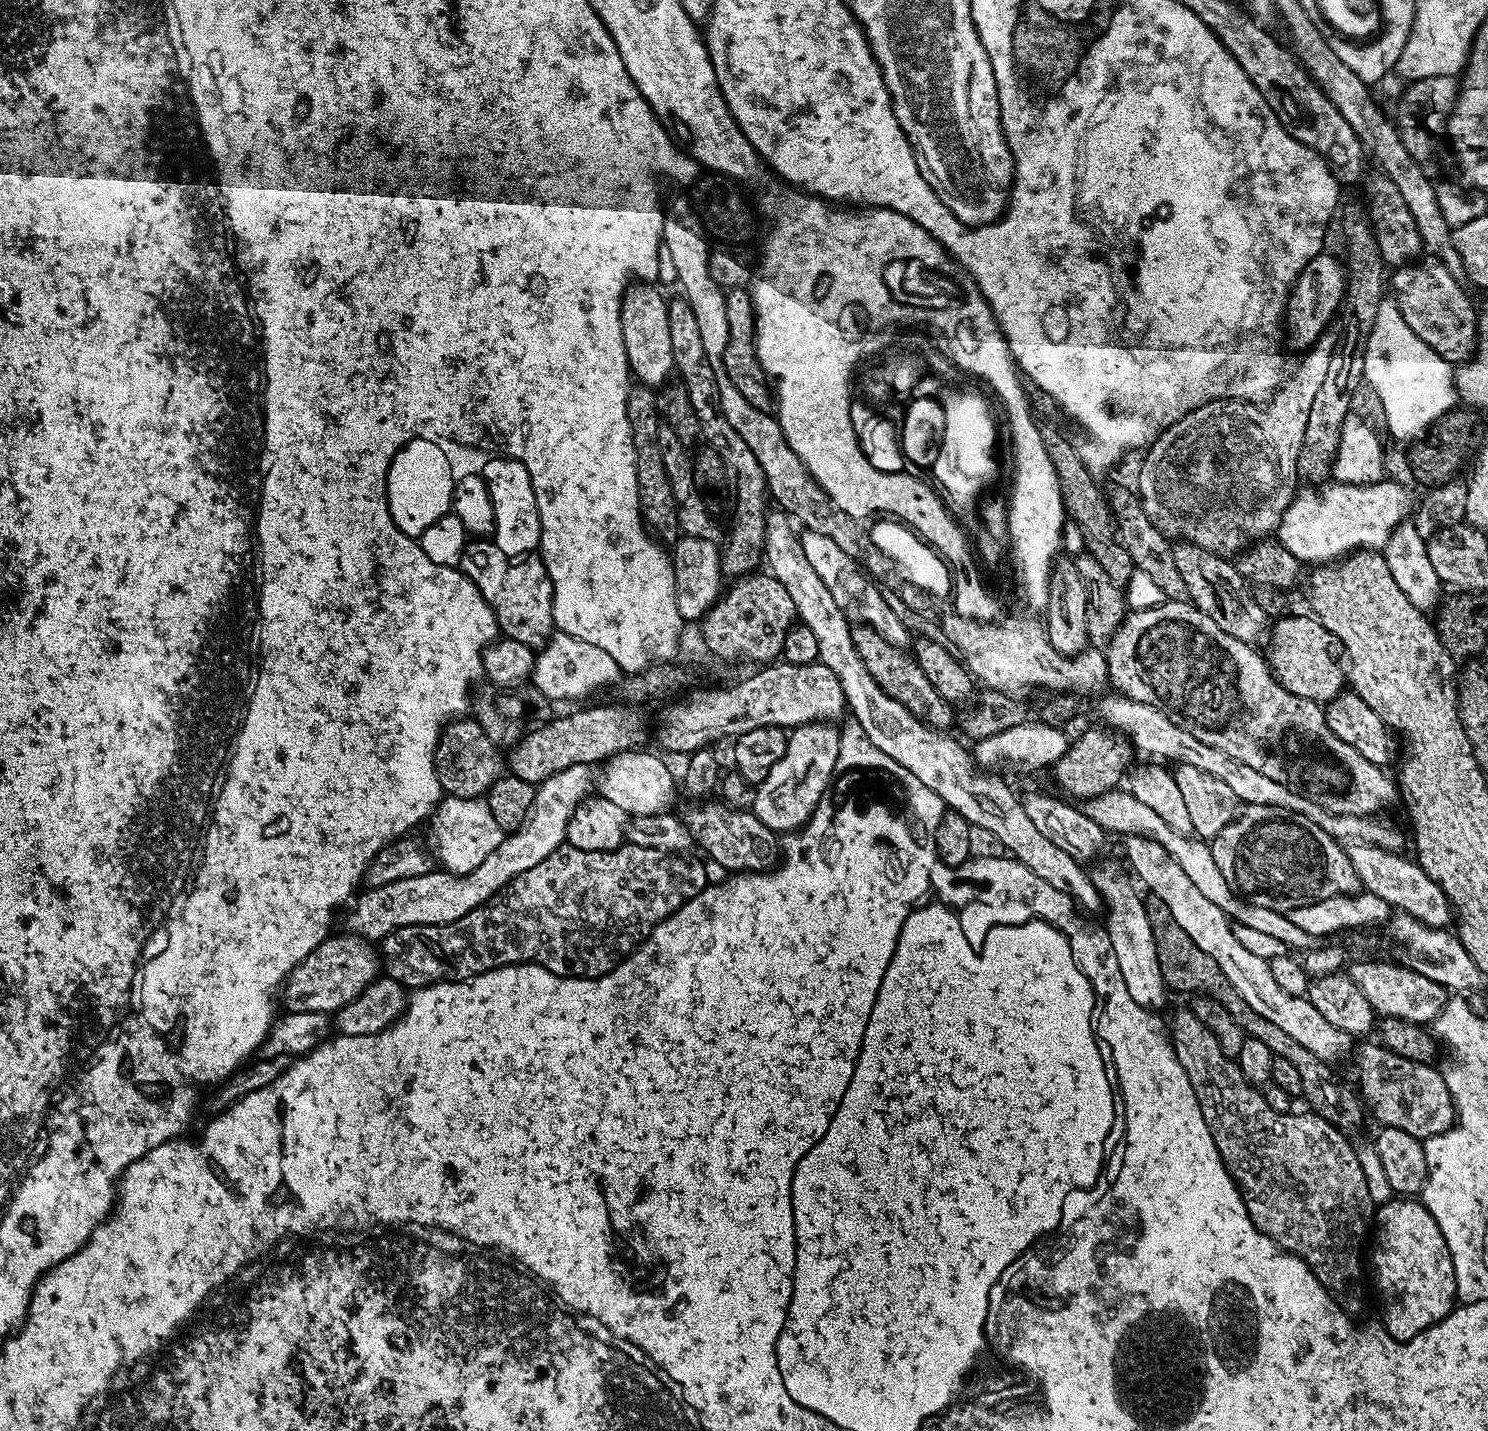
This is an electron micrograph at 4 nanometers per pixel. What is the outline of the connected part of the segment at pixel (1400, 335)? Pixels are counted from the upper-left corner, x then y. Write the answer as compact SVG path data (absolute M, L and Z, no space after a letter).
M1388 298L1378 306L1373 332L1368 336L1362 380L1372 387L1384 411L1388 432L1396 440L1412 442L1423 437L1433 424L1453 411L1458 400L1451 365L1406 326L1400 308Z

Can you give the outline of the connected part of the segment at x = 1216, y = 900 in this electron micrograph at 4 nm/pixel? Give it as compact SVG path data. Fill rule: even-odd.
M1115 788L1104 792L1102 795L1095 796L1092 800L1085 803L1084 811L1087 816L1092 821L1098 823L1105 833L1112 834L1114 832L1118 836L1146 836L1158 842L1178 862L1179 866L1181 866L1182 870L1189 877L1190 882L1193 882L1194 886L1214 906L1218 906L1223 913L1226 913L1233 923L1253 927L1254 930L1263 931L1267 935L1273 935L1274 938L1277 938L1290 950L1307 949L1306 951L1309 951L1317 947L1318 938L1305 930L1299 929L1291 917L1283 911L1277 908L1264 907L1261 904L1246 899L1239 893L1235 893L1219 870L1218 864L1214 860L1212 847L1205 839L1189 836L1174 830L1168 822L1163 821L1154 810L1151 810L1150 806L1144 802L1139 802L1138 798L1135 798L1130 790L1122 789Z

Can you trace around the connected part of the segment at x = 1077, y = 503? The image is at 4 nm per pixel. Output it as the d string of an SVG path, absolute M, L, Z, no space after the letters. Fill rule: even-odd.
M1041 425L1043 445L1047 456L1055 468L1059 479L1060 493L1064 504L1065 515L1069 521L1076 522L1085 551L1105 568L1106 574L1117 585L1123 585L1134 571L1134 565L1129 552L1118 541L1115 531L1115 521L1107 497L1100 492L1099 484L1091 472L1086 470L1080 458L1079 449L1054 426Z

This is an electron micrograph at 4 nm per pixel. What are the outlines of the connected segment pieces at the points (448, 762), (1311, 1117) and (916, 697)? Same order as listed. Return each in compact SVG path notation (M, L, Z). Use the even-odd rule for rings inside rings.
M453 718L445 724L435 747L434 768L441 789L447 795L471 800L487 794L496 779L506 772L501 749L492 745L490 738L486 738L486 730L471 718Z
M1184 1010L1184 1012L1178 1013L1177 1016L1173 1018L1172 1024L1170 1020L1170 1039L1172 1041L1172 1049L1176 1052L1176 1057L1178 1058L1178 1062L1182 1066L1182 1070L1186 1070L1186 1078L1190 1078L1190 1086L1194 1086L1194 1094L1198 1098L1198 1106L1202 1110L1202 1118L1206 1118L1206 1126L1210 1126L1210 1134L1214 1138L1214 1146L1218 1146L1218 1154L1222 1158L1222 1162L1226 1166L1226 1170L1228 1171L1228 1173L1231 1174L1232 1179L1236 1181L1236 1186L1240 1190L1240 1197L1244 1200L1244 1206L1248 1211L1248 1216L1254 1222L1254 1226L1256 1227L1256 1229L1262 1234L1266 1234L1267 1236L1269 1236L1271 1240L1273 1240L1276 1244L1277 1249L1291 1252L1292 1255L1305 1260L1305 1262L1307 1262L1309 1266L1312 1267L1312 1272L1318 1278L1318 1282L1322 1282L1322 1286L1325 1288L1325 1290L1332 1293L1332 1295L1336 1297L1340 1307L1349 1314L1356 1314L1356 1311L1358 1311L1359 1308L1362 1307L1364 1304L1364 1288L1362 1285L1360 1285L1360 1247L1362 1247L1364 1244L1364 1231L1366 1231L1367 1228L1369 1231L1370 1221L1373 1219L1374 1216L1374 1203L1372 1204L1372 1200L1374 1200L1374 1194L1368 1188L1366 1176L1362 1174L1359 1151L1357 1151L1355 1147L1352 1149L1351 1142L1348 1141L1346 1137L1344 1137L1347 1135L1345 1135L1345 1133L1341 1131L1341 1129L1335 1128L1334 1125L1330 1122L1326 1122L1326 1118L1322 1118L1321 1116L1315 1114L1309 1114L1307 1111L1304 1111L1305 1113L1298 1113L1299 1111L1297 1111L1295 1114L1293 1114L1292 1112L1279 1112L1278 1110L1270 1110L1270 1102L1266 1102L1263 1091L1261 1091L1259 1087L1253 1086L1248 1083L1248 1080L1242 1074L1240 1065L1236 1063L1233 1057L1230 1057L1226 1055L1226 1053L1224 1053L1224 1051L1222 1050L1222 1046L1218 1046L1218 1038L1214 1038L1214 1034L1210 1031L1210 1029L1207 1028L1206 1025L1203 1024L1202 1021L1200 1021L1191 1010Z
M867 626L853 627L852 644L858 650L866 670L870 670L870 678L874 678L874 682L878 682L878 686L882 686L882 690L890 694L890 698L897 699L910 714L916 715L921 722L932 728L948 730L953 727L953 705L949 704L946 698L942 698L942 694L938 694L934 686L930 686L930 678L922 674L922 666L918 666L916 659L905 649L886 642L882 634Z

